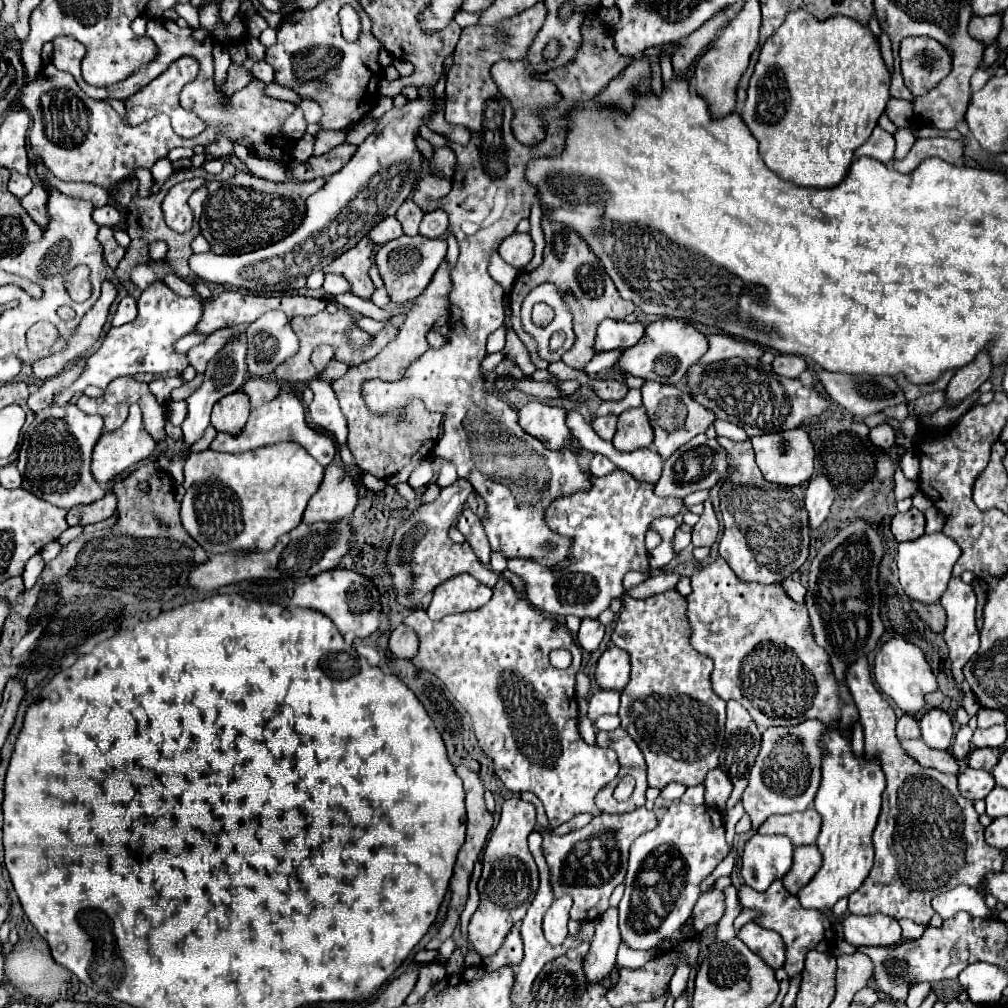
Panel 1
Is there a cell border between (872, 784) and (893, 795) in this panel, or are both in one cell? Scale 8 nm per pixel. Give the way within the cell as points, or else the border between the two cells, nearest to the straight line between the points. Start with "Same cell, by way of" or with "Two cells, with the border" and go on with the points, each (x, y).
Two cells, with the border (871, 872), (874, 865), (872, 836), (882, 809), (882, 794), (886, 787), (886, 777), (881, 769), (879, 758), (868, 758), (865, 754)

